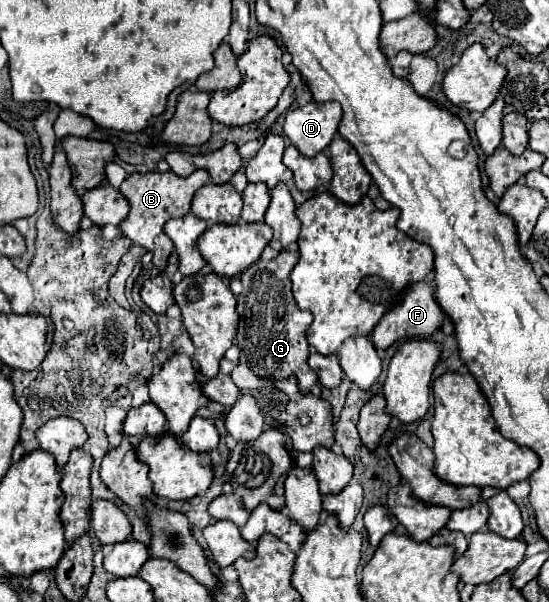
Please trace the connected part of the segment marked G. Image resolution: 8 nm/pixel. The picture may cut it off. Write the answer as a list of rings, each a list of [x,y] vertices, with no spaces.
[[[291,250],[279,252],[277,258],[269,262],[255,262],[241,274],[243,292],[237,296],[239,312],[239,330],[237,346],[241,348],[239,360],[249,366],[249,370],[261,378],[289,378],[295,376],[299,390],[309,394],[317,384],[317,374],[309,368],[309,344],[305,330],[313,322],[313,316],[305,310],[299,310],[293,294],[289,274],[297,264],[299,254]]]

